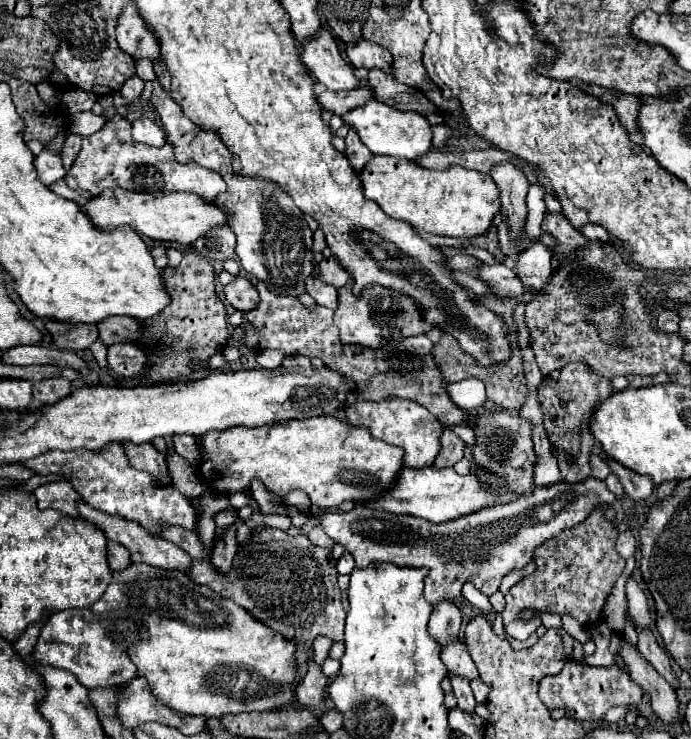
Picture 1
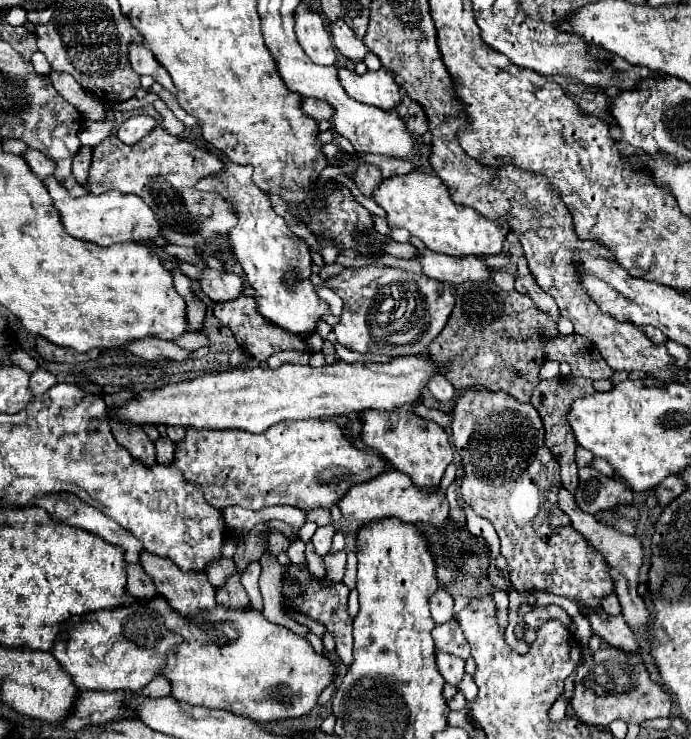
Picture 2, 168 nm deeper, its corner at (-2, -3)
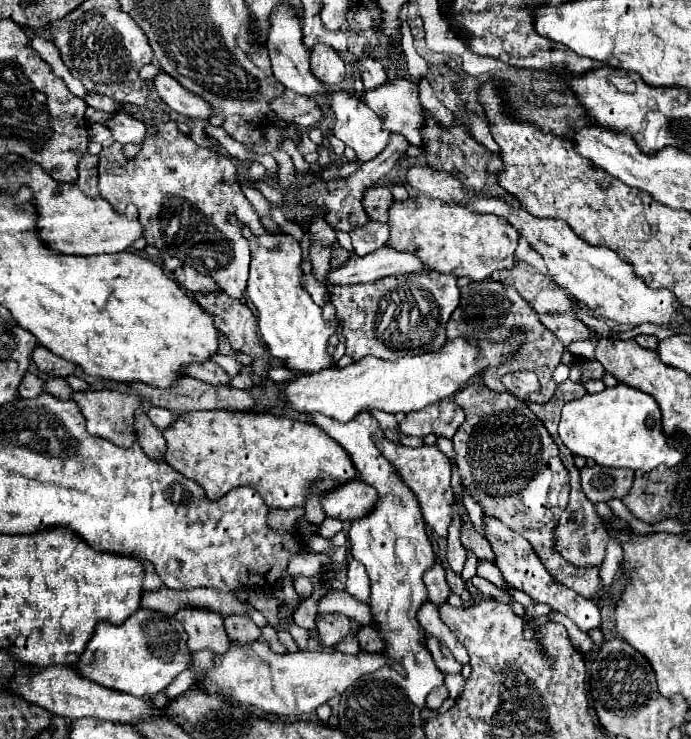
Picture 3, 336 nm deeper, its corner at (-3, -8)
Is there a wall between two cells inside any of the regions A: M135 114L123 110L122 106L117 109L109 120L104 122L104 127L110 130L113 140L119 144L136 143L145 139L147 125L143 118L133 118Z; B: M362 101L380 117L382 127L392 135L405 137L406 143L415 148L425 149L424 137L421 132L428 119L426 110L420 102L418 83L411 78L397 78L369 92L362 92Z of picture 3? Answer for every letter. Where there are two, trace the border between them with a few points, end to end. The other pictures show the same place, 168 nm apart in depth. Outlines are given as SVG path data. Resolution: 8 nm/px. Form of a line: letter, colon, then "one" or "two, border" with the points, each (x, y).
A: one
B: one

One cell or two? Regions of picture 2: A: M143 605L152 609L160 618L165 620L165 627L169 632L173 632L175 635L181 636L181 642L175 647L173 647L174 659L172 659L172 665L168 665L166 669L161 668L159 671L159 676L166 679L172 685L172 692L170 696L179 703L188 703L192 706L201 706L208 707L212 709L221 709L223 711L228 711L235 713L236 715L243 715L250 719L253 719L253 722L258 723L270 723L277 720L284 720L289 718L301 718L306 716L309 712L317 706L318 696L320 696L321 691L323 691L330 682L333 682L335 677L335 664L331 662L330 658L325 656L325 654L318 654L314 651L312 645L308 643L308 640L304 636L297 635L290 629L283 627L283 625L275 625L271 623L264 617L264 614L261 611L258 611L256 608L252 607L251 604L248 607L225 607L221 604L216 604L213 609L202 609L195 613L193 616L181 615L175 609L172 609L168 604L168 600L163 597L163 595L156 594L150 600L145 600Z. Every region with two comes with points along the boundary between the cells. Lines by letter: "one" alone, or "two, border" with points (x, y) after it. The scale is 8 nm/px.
A: one

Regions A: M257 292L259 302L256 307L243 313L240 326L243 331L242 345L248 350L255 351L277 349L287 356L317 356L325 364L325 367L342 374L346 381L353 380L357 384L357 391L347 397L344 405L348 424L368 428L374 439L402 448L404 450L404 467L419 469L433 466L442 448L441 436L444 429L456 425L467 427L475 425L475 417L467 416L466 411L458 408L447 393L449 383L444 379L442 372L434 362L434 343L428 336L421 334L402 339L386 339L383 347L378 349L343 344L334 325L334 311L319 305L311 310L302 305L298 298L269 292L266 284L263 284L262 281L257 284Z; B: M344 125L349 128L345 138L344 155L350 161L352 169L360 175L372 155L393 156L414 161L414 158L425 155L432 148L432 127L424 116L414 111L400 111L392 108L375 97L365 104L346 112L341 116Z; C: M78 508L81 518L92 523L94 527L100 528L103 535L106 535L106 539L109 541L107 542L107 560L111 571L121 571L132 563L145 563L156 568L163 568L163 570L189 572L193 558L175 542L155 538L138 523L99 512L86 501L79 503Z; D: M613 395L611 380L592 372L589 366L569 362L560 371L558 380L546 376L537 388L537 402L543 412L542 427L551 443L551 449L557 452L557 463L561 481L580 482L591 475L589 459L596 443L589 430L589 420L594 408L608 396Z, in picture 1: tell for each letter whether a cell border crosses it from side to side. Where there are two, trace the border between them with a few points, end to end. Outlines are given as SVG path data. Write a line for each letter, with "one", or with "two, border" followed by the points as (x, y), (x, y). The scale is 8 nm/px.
A: two, border (344, 406), (360, 399), (373, 401), (391, 397), (411, 399), (425, 407), (445, 428)
B: two, border (349, 129), (351, 128), (354, 131), (361, 143), (373, 154)
C: two, border (109, 541), (121, 543), (129, 552), (132, 562)
D: one

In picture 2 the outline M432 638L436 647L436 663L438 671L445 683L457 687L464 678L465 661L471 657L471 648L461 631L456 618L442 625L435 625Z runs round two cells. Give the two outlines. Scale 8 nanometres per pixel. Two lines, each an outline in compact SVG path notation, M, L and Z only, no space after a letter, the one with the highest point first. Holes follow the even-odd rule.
M452 618L442 625L436 624L431 635L436 650L449 653L449 655L456 656L456 658L460 658L463 661L471 657L471 648L456 618Z
M436 652L436 663L438 664L438 671L445 679L445 683L457 687L464 678L466 671L464 670L465 661L456 656L449 655L449 653Z

